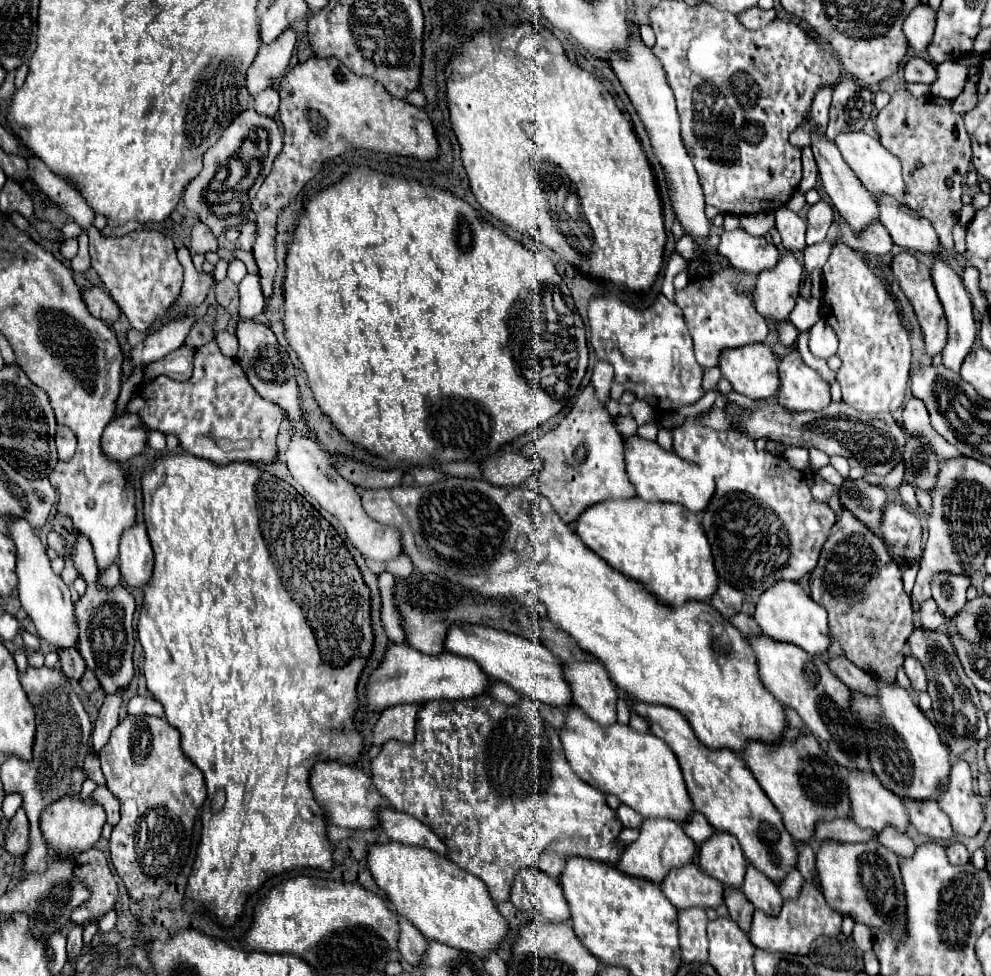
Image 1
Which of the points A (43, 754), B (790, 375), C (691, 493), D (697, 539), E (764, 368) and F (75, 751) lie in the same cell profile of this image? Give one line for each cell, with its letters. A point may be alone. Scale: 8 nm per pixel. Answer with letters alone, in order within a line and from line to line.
A F
B
C
D
E

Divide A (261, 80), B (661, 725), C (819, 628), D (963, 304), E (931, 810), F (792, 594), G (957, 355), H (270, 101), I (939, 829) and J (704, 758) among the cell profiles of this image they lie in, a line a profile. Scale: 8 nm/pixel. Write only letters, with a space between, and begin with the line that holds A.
A
B J
C F
D G
E I
H

